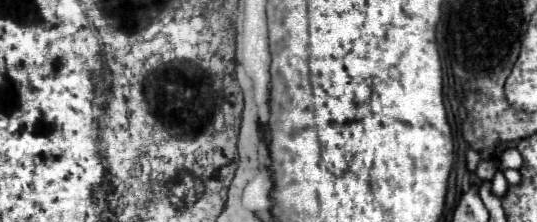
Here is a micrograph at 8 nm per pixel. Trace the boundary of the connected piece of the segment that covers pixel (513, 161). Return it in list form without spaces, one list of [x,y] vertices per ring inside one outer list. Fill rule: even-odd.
[[[505,149],[497,161],[497,165],[505,171],[505,169],[519,169],[521,167],[521,153],[517,149]]]

